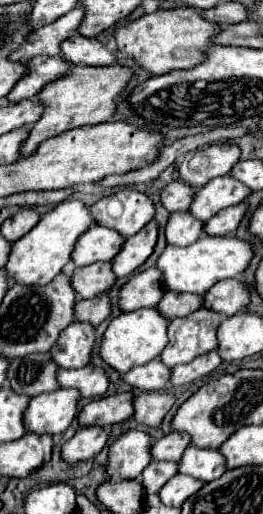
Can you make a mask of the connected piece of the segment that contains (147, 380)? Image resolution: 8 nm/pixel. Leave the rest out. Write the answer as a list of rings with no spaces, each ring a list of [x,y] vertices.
[[[152,359],[146,365],[130,369],[122,379],[140,391],[160,391],[168,385],[170,369],[160,359]]]

